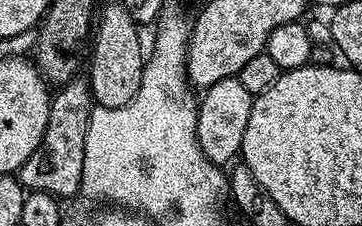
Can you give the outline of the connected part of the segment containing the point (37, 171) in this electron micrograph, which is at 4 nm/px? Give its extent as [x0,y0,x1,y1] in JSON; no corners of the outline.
[17,80,92,199]

